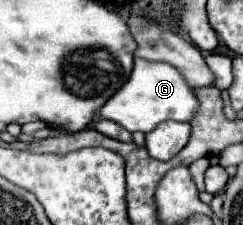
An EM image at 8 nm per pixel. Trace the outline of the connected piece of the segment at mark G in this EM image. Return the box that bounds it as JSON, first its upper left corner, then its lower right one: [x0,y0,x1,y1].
[100,59,198,133]

